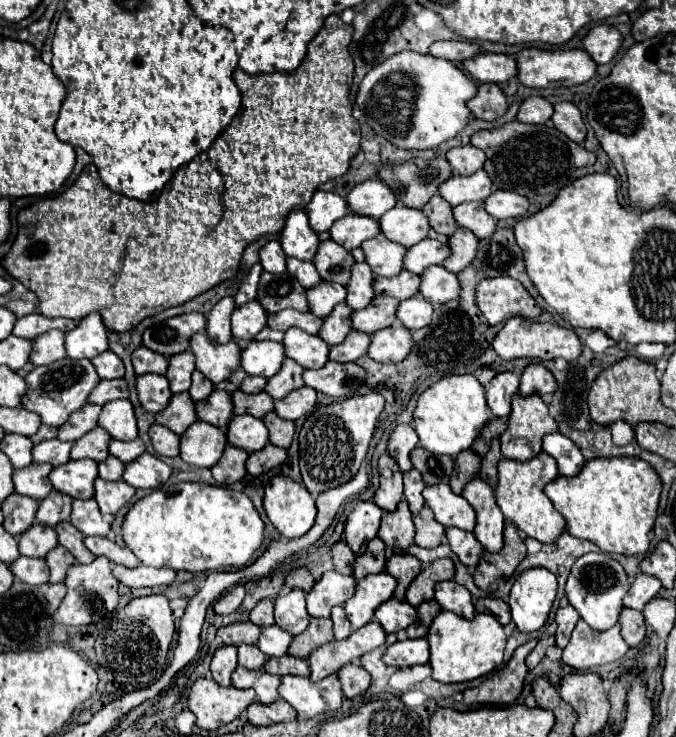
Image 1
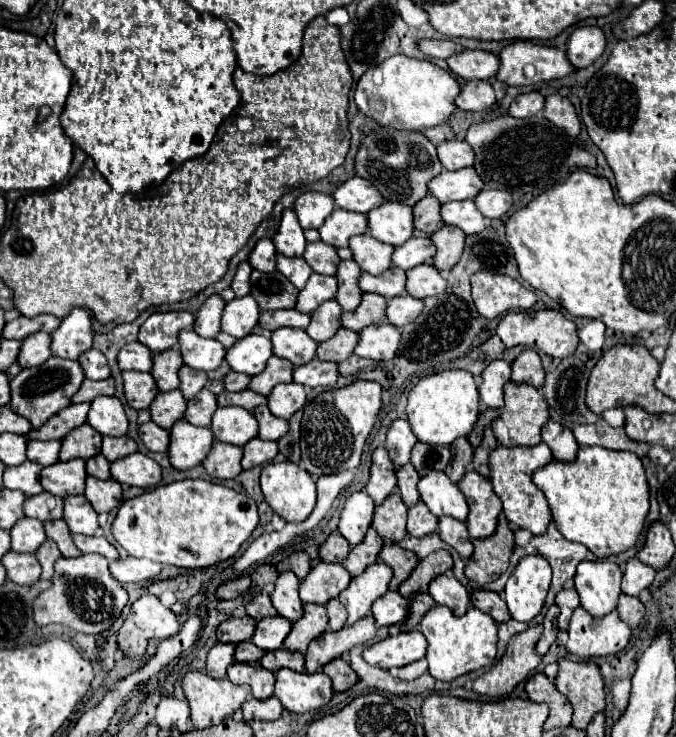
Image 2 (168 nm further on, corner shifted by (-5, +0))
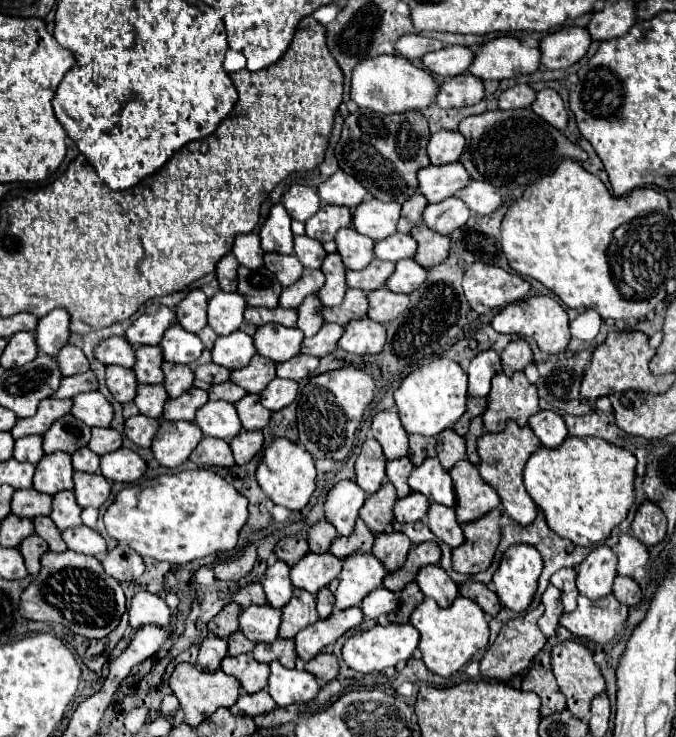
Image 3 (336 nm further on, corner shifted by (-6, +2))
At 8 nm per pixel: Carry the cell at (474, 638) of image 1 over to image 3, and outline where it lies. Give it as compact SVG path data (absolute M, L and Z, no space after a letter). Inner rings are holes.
M458 596L448 608L440 608L432 598L424 598L410 614L410 624L420 632L420 652L426 668L440 676L452 676L474 654L484 652L488 646L488 620L482 608L464 596Z

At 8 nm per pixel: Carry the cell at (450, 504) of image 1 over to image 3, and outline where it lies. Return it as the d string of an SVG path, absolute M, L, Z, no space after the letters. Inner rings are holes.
M426 458L420 466L416 466L408 476L408 484L412 490L422 492L430 502L454 506L452 478L446 470L442 470L438 458Z

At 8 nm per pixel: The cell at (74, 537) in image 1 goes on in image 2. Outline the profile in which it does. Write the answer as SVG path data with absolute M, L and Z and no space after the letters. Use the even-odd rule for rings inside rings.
M51 520L51 522L45 522L45 532L51 540L57 542L61 554L65 558L77 558L81 556L81 552L75 548L73 544L73 536L71 536L71 530L67 526L65 520Z

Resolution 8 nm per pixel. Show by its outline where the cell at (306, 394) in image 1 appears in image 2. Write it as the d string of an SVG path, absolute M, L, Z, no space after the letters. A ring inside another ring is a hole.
M277 384L277 388L273 388L273 392L269 394L269 410L279 416L289 420L297 410L301 410L307 402L307 390L301 384Z

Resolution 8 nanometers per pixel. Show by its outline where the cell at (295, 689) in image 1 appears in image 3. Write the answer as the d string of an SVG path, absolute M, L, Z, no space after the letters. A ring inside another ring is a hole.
M270 662L270 676L266 684L266 692L274 698L276 706L302 704L316 698L320 686L314 676L306 670L288 670L280 662Z

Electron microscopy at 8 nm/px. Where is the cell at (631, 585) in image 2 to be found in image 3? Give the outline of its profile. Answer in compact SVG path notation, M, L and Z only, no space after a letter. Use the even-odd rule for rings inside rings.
M620 532L620 540L614 550L618 554L618 574L620 576L632 576L638 566L646 566L648 562L646 546L630 532Z

